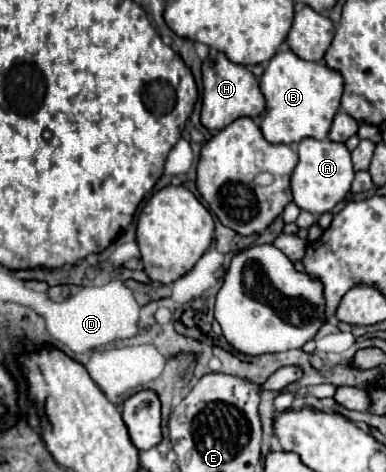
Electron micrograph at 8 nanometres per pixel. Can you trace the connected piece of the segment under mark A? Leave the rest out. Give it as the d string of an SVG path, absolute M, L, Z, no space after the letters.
M303 138L299 142L299 162L291 174L293 202L301 210L311 212L313 216L333 210L349 194L353 174L355 174L355 170L351 164L351 152L345 148L343 142L333 142L329 138L325 138L325 140Z

